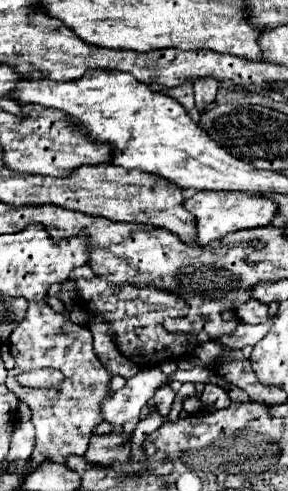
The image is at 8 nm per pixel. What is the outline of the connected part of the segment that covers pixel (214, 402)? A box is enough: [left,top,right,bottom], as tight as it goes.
[199,384,229,408]

